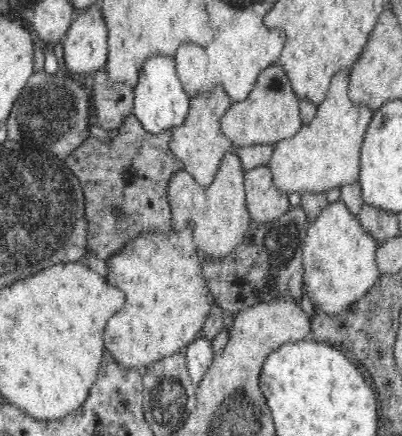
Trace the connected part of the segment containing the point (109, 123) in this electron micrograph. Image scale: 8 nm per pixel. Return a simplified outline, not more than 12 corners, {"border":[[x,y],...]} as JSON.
{"border":[[107,67],[94,74],[96,123],[104,131],[133,113],[134,93],[112,84]]}

